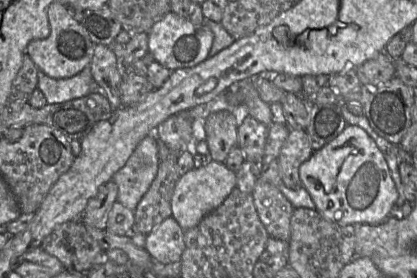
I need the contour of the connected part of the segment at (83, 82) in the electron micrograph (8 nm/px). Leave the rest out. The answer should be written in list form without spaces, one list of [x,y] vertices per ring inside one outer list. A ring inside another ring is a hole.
[[[89,66],[78,74],[63,79],[52,78],[39,70],[37,88],[44,94],[48,104],[62,103],[92,93],[92,80]]]

